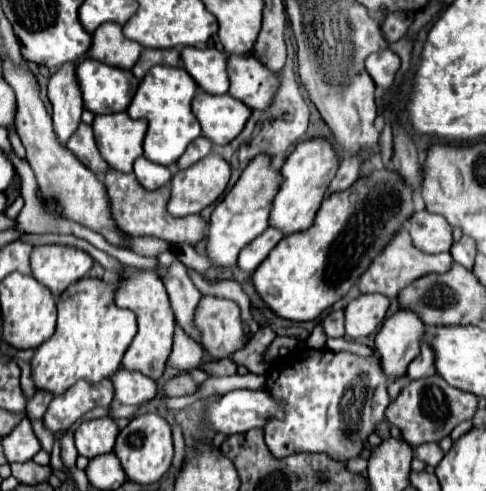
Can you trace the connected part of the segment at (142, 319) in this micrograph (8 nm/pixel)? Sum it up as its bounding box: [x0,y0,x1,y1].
[115,270,175,380]

